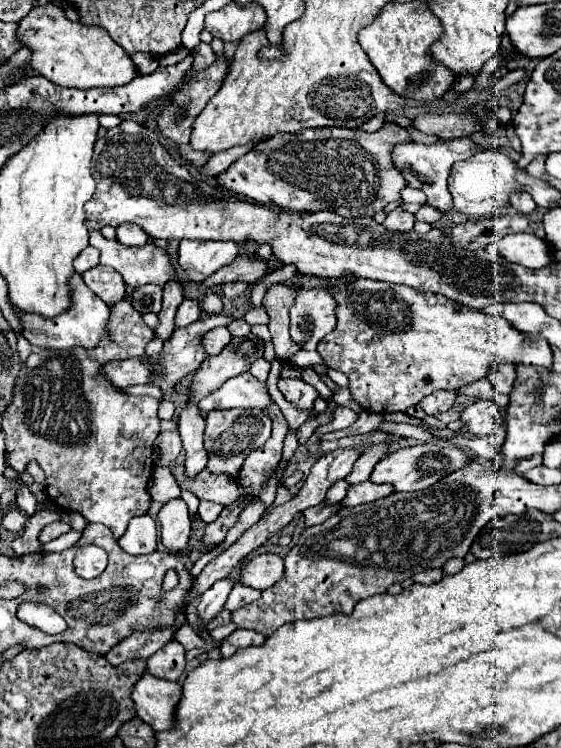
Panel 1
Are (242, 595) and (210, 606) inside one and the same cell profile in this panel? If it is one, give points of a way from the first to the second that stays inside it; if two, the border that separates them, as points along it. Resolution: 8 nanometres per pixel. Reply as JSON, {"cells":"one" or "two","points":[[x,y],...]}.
{"cells":"two","points":[[223,608],[237,581]]}

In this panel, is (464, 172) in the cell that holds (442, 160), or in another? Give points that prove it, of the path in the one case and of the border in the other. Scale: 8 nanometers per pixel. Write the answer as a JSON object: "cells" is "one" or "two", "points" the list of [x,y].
{"cells":"two","points":[[452,197],[448,190],[448,178],[451,167],[455,163],[459,163],[460,160],[467,160],[470,156],[476,155],[476,152],[479,151]]}

